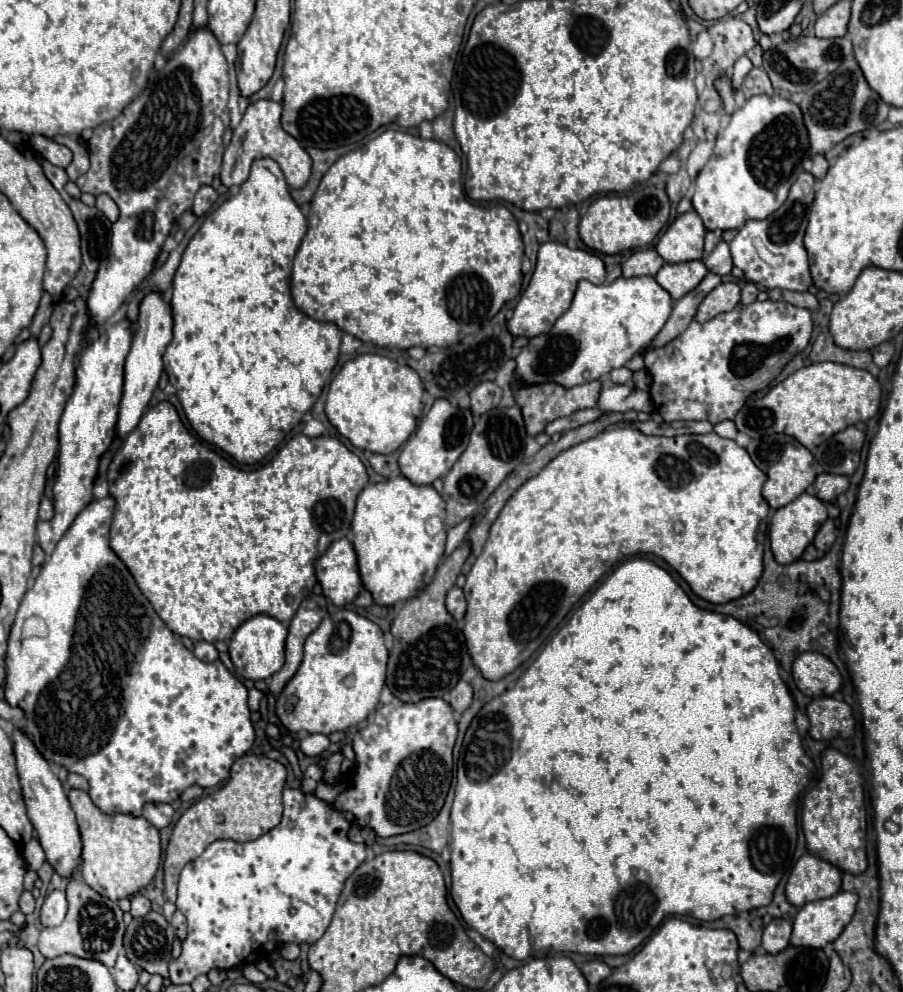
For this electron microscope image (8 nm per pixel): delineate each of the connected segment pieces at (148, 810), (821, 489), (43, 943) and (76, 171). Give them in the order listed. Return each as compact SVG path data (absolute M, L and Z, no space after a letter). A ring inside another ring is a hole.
M147 804L147 806L143 806L143 816L155 828L161 830L161 828L165 828L165 826L171 824L173 808L171 808L171 804Z
M819 474L811 486L813 494L823 502L835 502L839 494L847 492L847 488L849 488L849 478L837 474Z
M73 876L65 888L69 910L65 920L55 928L43 928L39 936L39 950L45 958L55 958L61 954L75 954L81 958L93 958L103 962L105 966L113 966L117 960L117 954L123 948L123 912L121 908L111 902L109 898L103 898L95 890L91 890L81 876ZM81 928L85 928L85 936L81 934Z
M79 142L71 144L71 150L73 150L73 160L71 164L65 168L67 176L71 182L75 182L79 178L79 174L85 174L89 170L89 154L85 150L85 146L81 146Z

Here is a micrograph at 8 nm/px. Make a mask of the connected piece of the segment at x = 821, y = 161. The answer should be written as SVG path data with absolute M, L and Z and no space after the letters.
M817 154L815 158L813 158L813 166L811 166L811 174L815 176L815 178L823 178L825 176L825 172L827 172L827 168L829 168L829 164L827 164L827 160L825 160L825 156L821 154Z

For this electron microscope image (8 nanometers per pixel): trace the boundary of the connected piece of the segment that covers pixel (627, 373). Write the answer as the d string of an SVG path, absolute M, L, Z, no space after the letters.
M617 368L617 370L613 370L611 374L611 380L615 382L615 384L631 384L631 376L633 376L633 372L629 370L629 368Z

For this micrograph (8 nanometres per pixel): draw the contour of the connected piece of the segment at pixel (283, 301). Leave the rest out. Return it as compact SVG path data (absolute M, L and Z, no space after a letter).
M259 158L259 160L253 162L251 174L243 182L239 194L235 194L229 200L225 200L215 212L207 214L205 222L201 224L197 234L187 244L187 248L183 252L183 258L181 258L181 264L179 264L175 276L173 276L173 298L171 298L173 340L171 340L171 344L167 346L167 350L163 354L165 372L169 374L169 382L177 388L177 398L179 398L179 402L181 402L181 406L185 410L185 416L191 422L193 430L205 442L215 444L217 448L221 448L223 452L227 452L229 456L233 456L241 464L255 464L255 462L259 462L263 456L267 456L275 446L279 446L285 440L285 436L301 422L303 414L307 410L311 410L311 406L319 398L325 382L331 378L331 372L333 372L333 368L337 364L343 332L333 322L319 322L319 320L313 320L307 314L303 314L293 304L291 292L289 292L289 286L291 286L291 266L293 266L295 252L297 252L305 232L307 232L307 220L305 220L303 212L299 210L297 202L293 200L279 164L275 160L271 160L271 158Z

